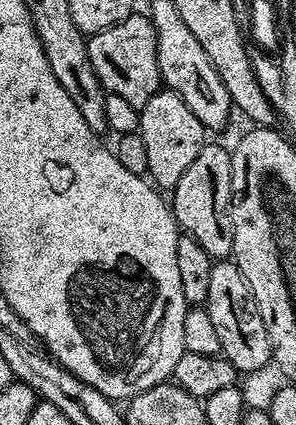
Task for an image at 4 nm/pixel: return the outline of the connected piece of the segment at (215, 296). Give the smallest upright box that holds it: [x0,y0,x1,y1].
[205,261,272,373]

